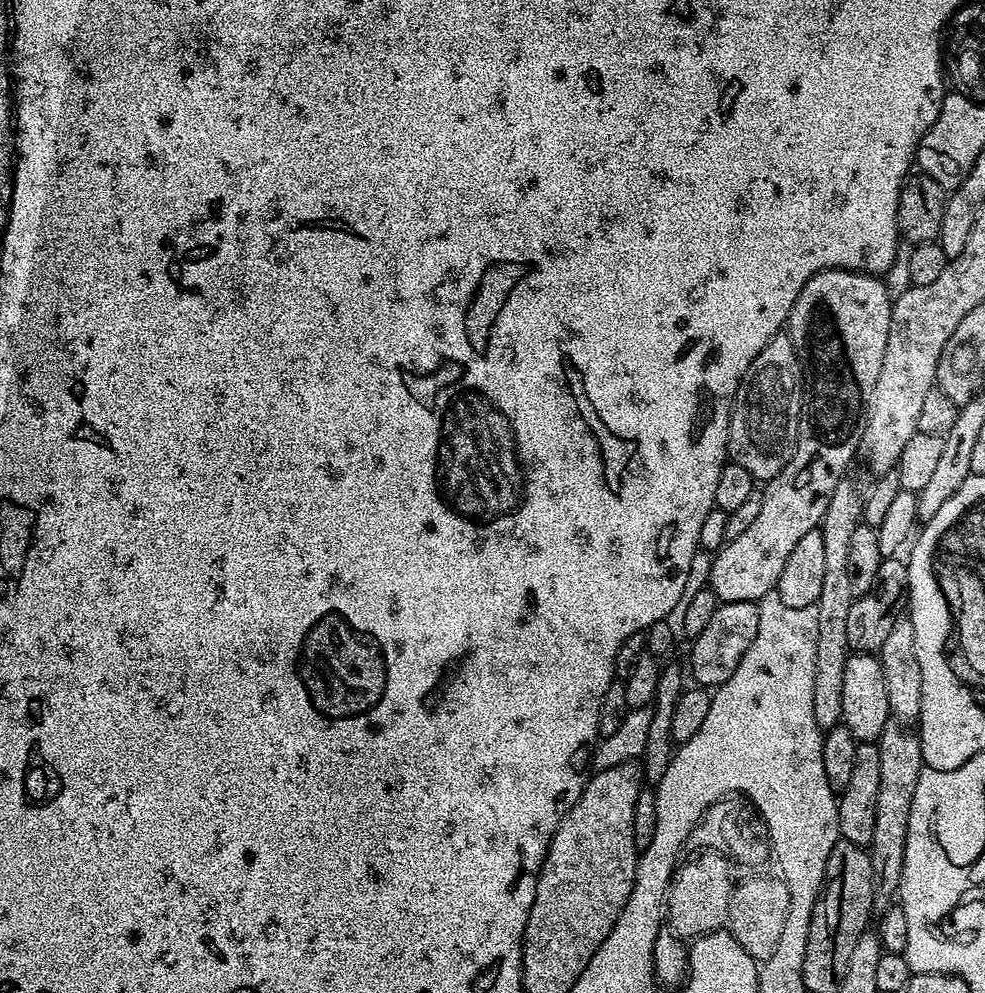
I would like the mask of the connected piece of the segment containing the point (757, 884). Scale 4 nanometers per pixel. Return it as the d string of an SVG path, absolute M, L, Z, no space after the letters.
M754 876L747 880L746 885L733 882L728 890L728 908L724 908L724 925L758 962L767 960L774 952L790 910L788 888L781 879L775 879Z

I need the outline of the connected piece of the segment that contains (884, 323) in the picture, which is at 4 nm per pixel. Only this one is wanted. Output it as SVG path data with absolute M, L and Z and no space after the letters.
M827 268L802 286L786 325L786 335L798 354L802 373L803 396L794 454L782 471L767 481L765 488L768 489L763 489L762 506L753 524L711 557L707 587L712 589L717 601L726 604L758 602L779 585L782 570L786 570L786 558L790 558L795 544L810 534L810 530L819 528L826 506L830 506L834 486L845 479L847 472L844 471L858 456L870 394L874 394L874 382L882 371L882 354L886 354L893 303L887 283L879 275L852 272L848 268Z

